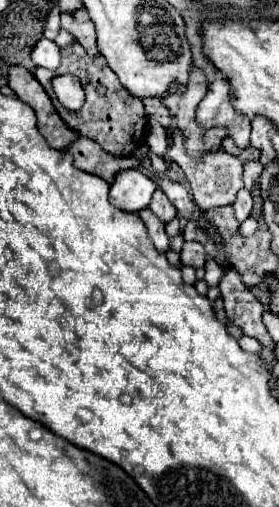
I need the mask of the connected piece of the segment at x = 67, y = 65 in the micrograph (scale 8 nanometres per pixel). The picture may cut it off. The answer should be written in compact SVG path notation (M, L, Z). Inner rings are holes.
M74 43L66 49L62 49L62 71L74 71L74 75L78 75L82 89L86 93L86 103L82 105L80 111L66 111L60 103L56 103L56 95L52 93L50 81L40 81L46 89L46 93L50 95L50 99L54 101L54 107L58 111L58 115L62 117L62 121L76 133L96 141L104 151L116 155L116 157L126 157L130 153L134 153L144 141L146 141L146 113L144 113L144 105L140 99L132 99L130 95L124 95L124 91L120 91L120 83L116 83L116 75L112 75L112 71L108 69L106 61L102 61L102 57L90 57L80 43Z

